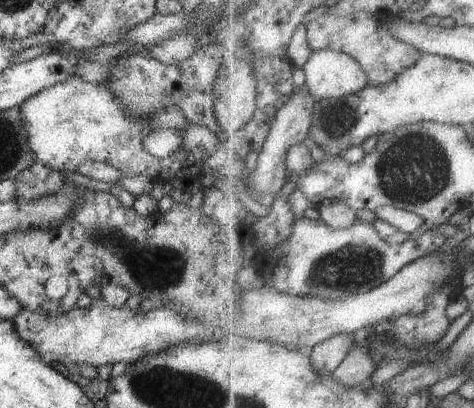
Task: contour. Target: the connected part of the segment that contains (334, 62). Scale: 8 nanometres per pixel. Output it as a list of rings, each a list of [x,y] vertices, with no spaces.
[[[315,50],[304,69],[308,77],[307,86],[318,102],[351,97],[355,93],[365,91],[372,84],[365,67],[352,54],[345,51]]]

